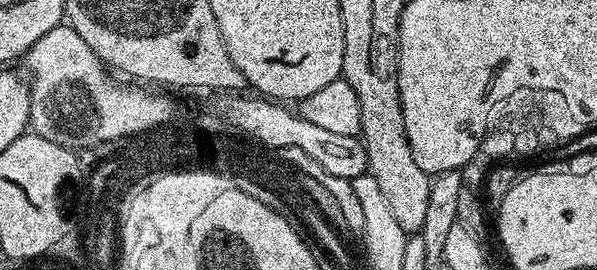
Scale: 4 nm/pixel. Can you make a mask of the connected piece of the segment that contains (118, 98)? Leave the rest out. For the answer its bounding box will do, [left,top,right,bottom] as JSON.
[24,26,171,150]

